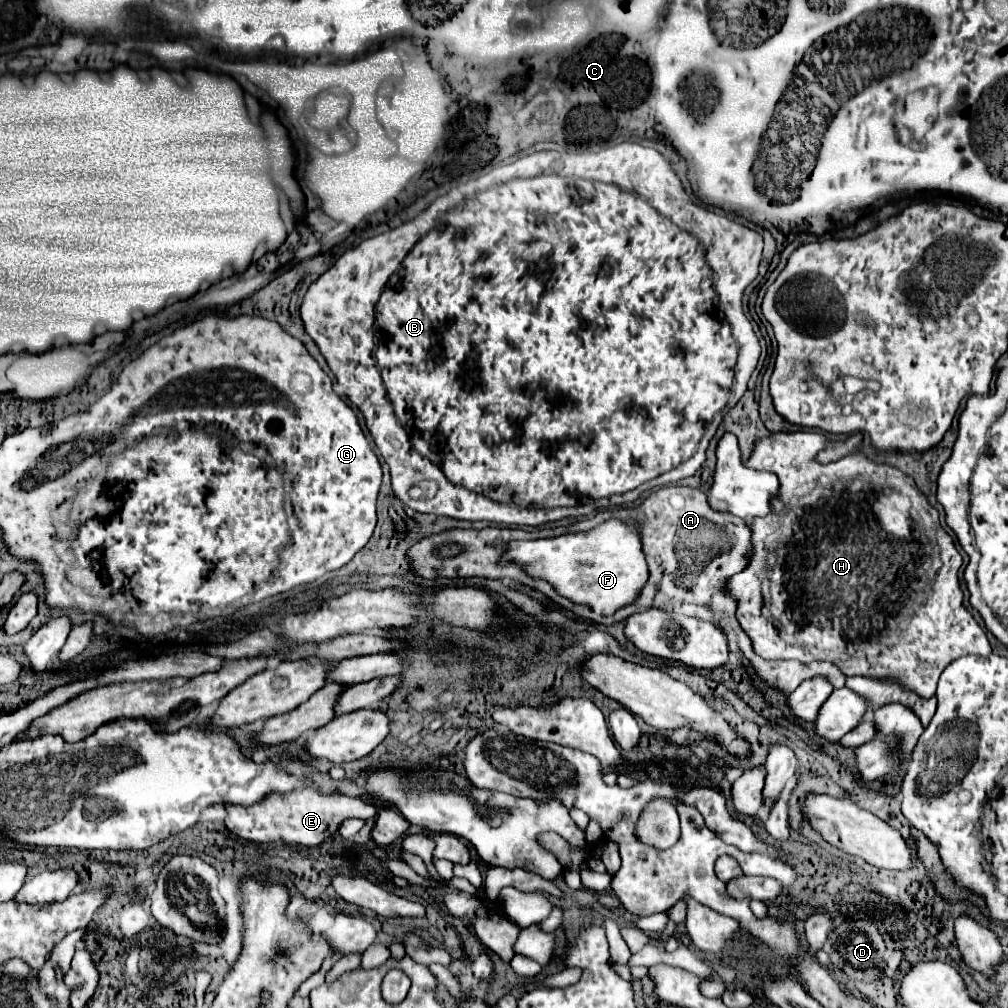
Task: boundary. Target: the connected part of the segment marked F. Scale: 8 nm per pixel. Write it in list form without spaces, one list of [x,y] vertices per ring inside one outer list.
[[[609,520],[589,532],[565,534],[545,540],[517,540],[501,562],[517,562],[531,576],[543,578],[565,598],[587,604],[599,614],[613,614],[633,602],[647,580],[647,564],[635,528],[621,520]]]

